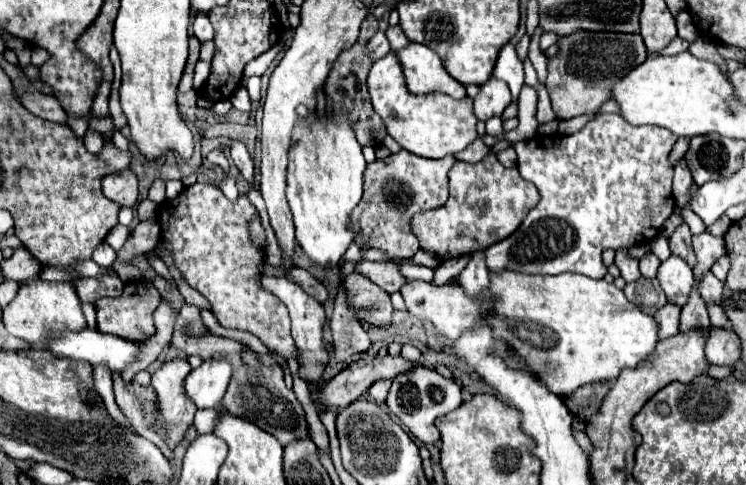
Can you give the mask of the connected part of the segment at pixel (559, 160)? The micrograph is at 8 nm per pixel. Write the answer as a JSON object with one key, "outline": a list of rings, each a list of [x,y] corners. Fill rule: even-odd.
{"outline":[[[600,114],[576,134],[536,136],[524,142],[516,142],[514,148],[518,152],[518,170],[522,172],[524,180],[534,182],[542,198],[538,206],[528,212],[528,216],[512,236],[496,242],[486,250],[488,270],[514,270],[540,276],[576,272],[596,280],[604,278],[606,266],[602,264],[602,252],[606,248],[632,248],[634,244],[656,238],[664,220],[674,212],[674,168],[668,156],[676,140],[678,138],[666,128],[632,126],[622,120],[620,114]]]}

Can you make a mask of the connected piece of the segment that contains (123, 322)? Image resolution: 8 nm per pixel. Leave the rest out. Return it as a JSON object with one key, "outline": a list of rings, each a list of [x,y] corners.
{"outline":[[[138,280],[138,282],[128,282],[124,286],[124,294],[118,298],[98,298],[94,302],[96,306],[96,322],[98,322],[98,332],[104,334],[114,334],[126,340],[142,340],[148,338],[156,332],[152,314],[160,306],[160,294],[154,288],[152,282],[148,280]]]}

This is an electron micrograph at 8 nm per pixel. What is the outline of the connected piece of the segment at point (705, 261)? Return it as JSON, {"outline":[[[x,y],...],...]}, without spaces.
{"outline":[[[698,234],[692,238],[694,252],[698,258],[698,264],[694,268],[694,278],[700,280],[700,276],[712,268],[712,264],[726,254],[724,238],[714,238],[712,234]]]}

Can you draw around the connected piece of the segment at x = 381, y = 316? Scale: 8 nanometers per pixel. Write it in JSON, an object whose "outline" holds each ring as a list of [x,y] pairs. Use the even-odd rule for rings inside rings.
{"outline":[[[350,274],[342,282],[346,288],[348,308],[354,310],[360,322],[368,326],[390,326],[392,324],[392,304],[390,298],[378,298],[378,286],[372,284],[362,274]]]}

